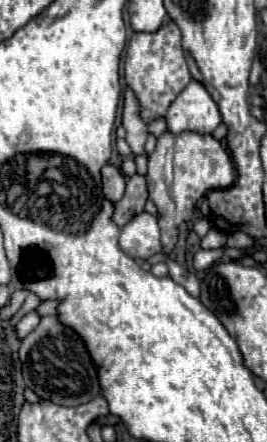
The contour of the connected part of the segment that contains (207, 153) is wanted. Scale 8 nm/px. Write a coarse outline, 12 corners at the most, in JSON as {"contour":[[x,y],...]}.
{"contour":[[165,131],[147,157],[161,243],[209,191],[235,181],[213,135]]}

